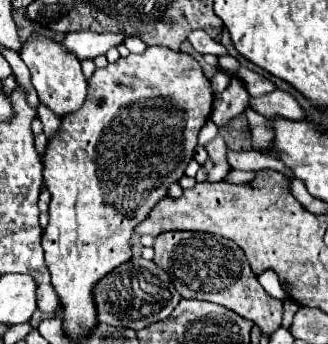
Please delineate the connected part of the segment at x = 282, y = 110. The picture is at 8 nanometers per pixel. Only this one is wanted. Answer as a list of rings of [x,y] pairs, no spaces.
[[[271,91],[261,97],[251,97],[249,107],[267,119],[275,119],[275,117],[283,117],[289,121],[305,119],[305,113],[299,107],[299,103],[295,101],[295,97],[291,97],[285,91]]]

